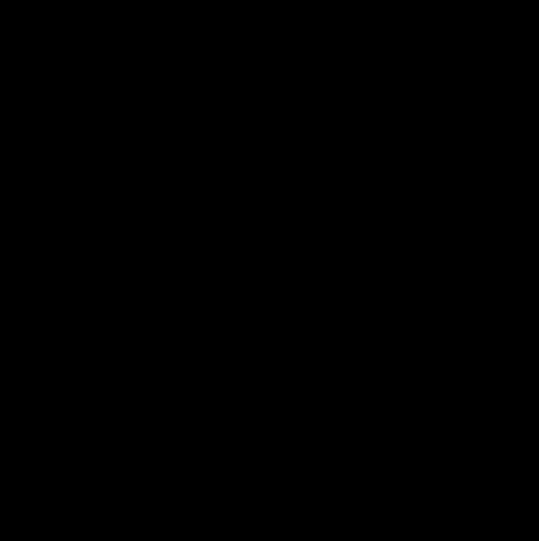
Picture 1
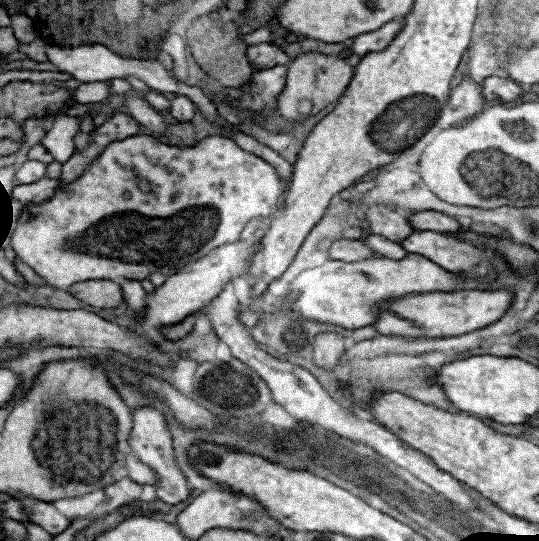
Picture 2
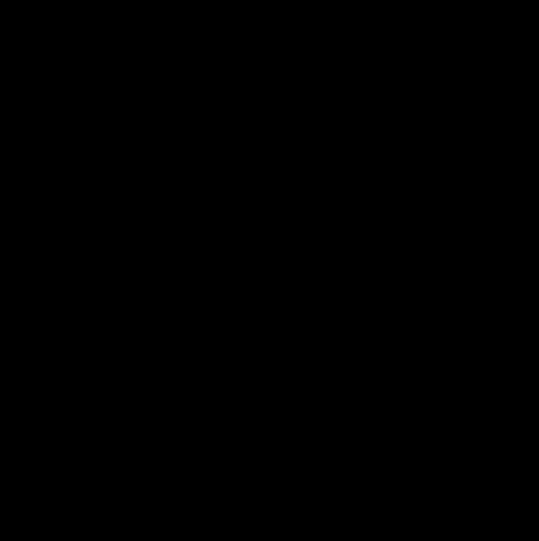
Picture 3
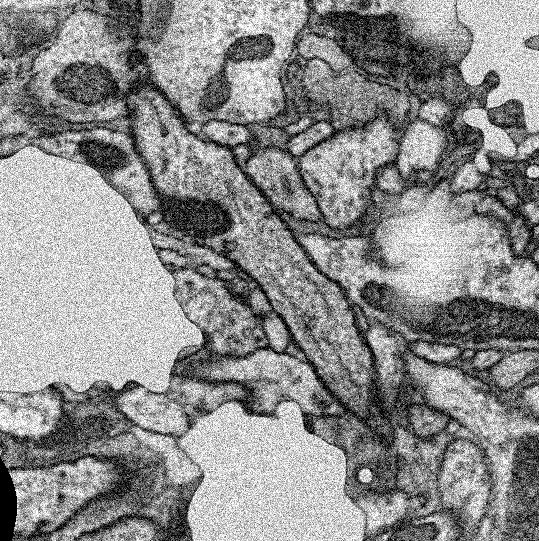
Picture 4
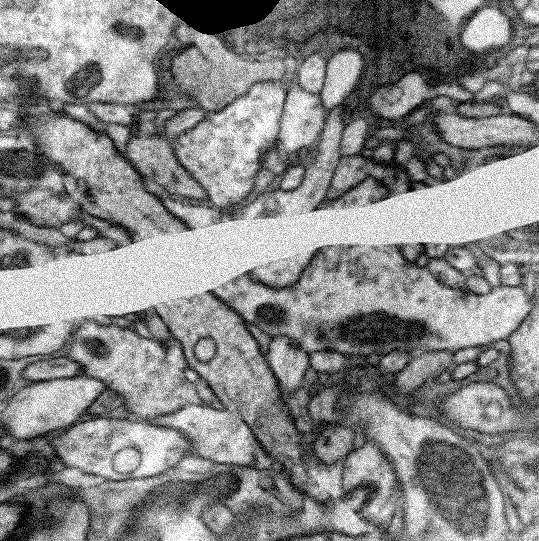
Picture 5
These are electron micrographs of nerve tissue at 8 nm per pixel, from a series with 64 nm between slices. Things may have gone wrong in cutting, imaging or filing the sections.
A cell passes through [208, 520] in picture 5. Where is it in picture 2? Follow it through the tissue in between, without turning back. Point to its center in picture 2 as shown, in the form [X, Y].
[327, 347]

